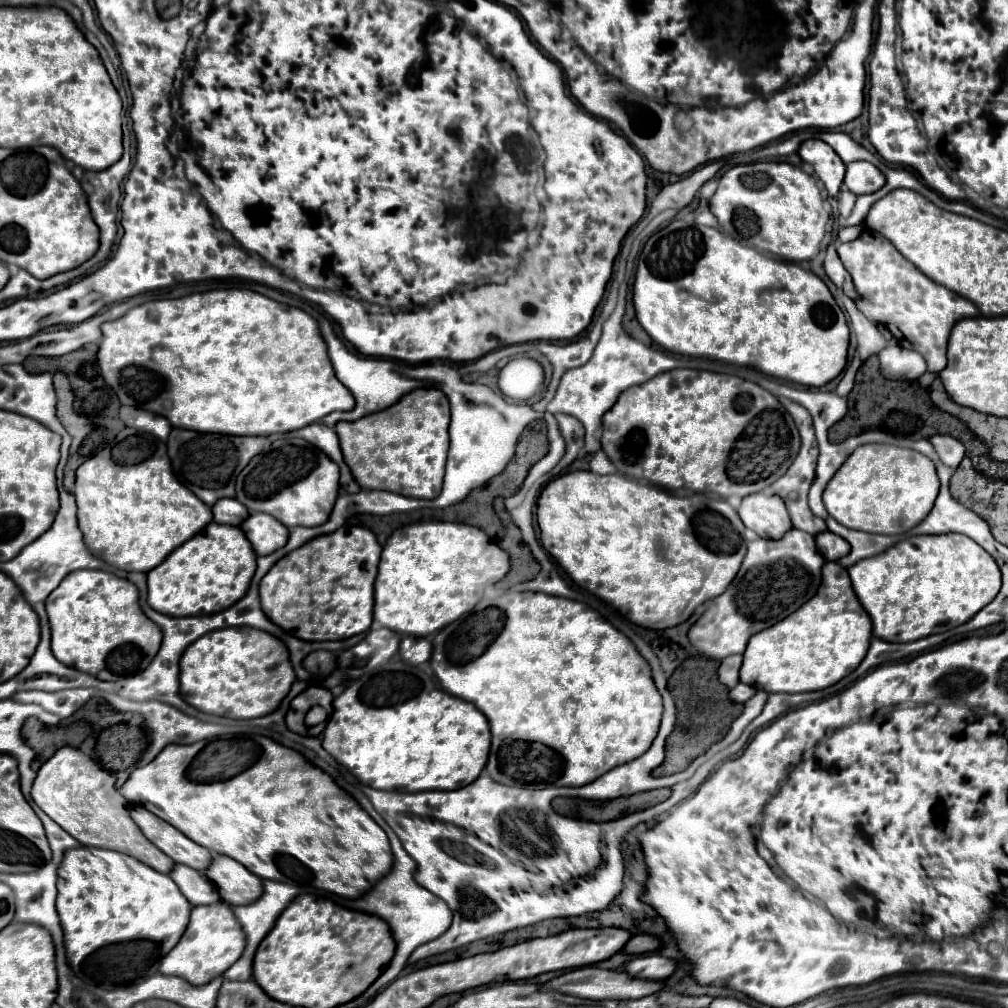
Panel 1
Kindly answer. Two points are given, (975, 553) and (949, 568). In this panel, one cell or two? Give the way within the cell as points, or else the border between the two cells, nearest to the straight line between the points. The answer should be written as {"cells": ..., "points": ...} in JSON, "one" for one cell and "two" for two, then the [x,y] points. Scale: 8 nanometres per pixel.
{"cells":"one","points":[[969,567]]}

